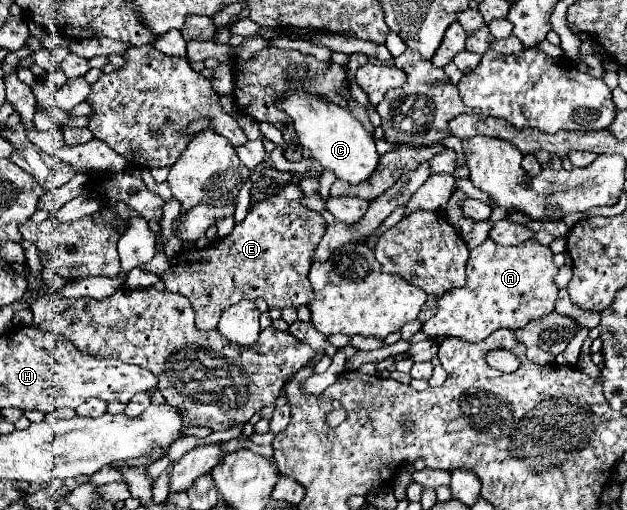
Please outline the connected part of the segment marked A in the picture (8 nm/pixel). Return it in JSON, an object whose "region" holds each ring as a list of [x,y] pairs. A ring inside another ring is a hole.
{"region":[[[486,239],[486,243],[470,251],[466,285],[440,297],[436,315],[422,325],[422,331],[430,337],[454,335],[466,341],[482,341],[500,327],[520,329],[528,321],[554,311],[554,301],[558,297],[558,287],[554,285],[556,271],[558,267],[552,261],[550,247],[534,239],[516,247],[502,247]]]}

